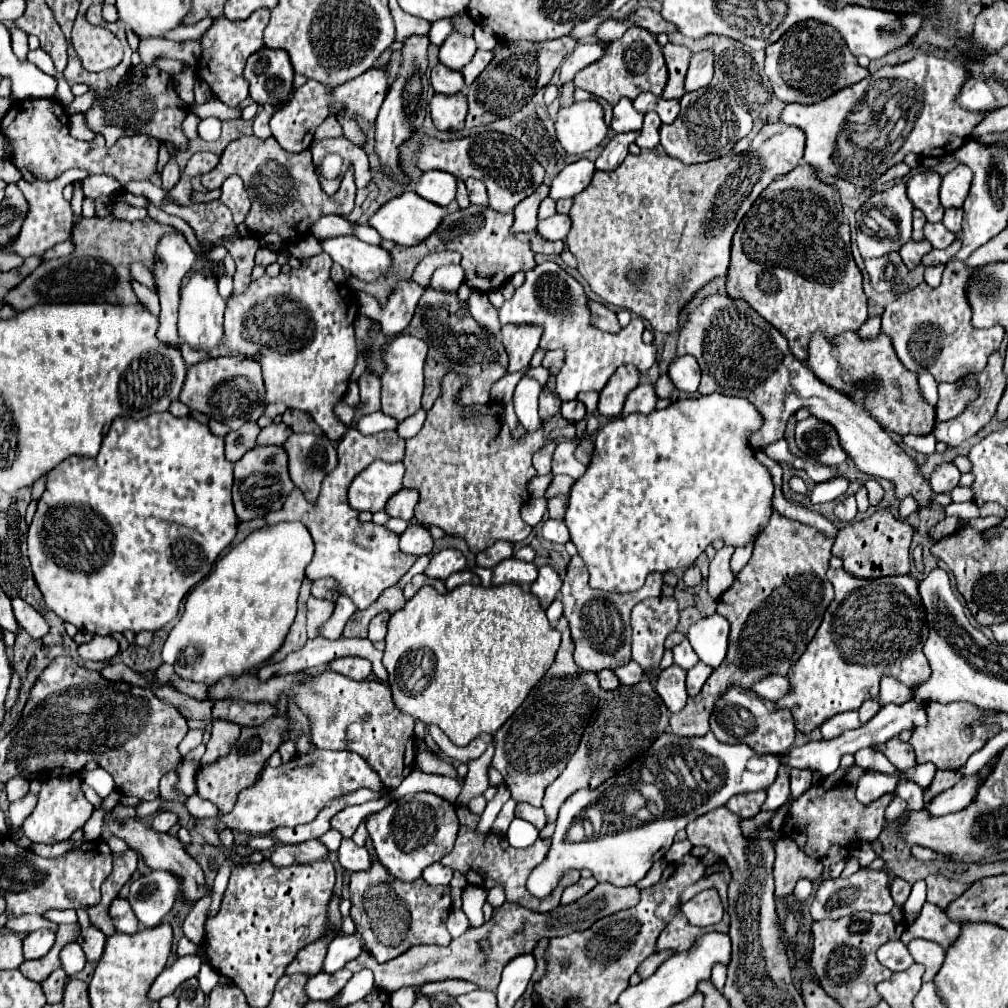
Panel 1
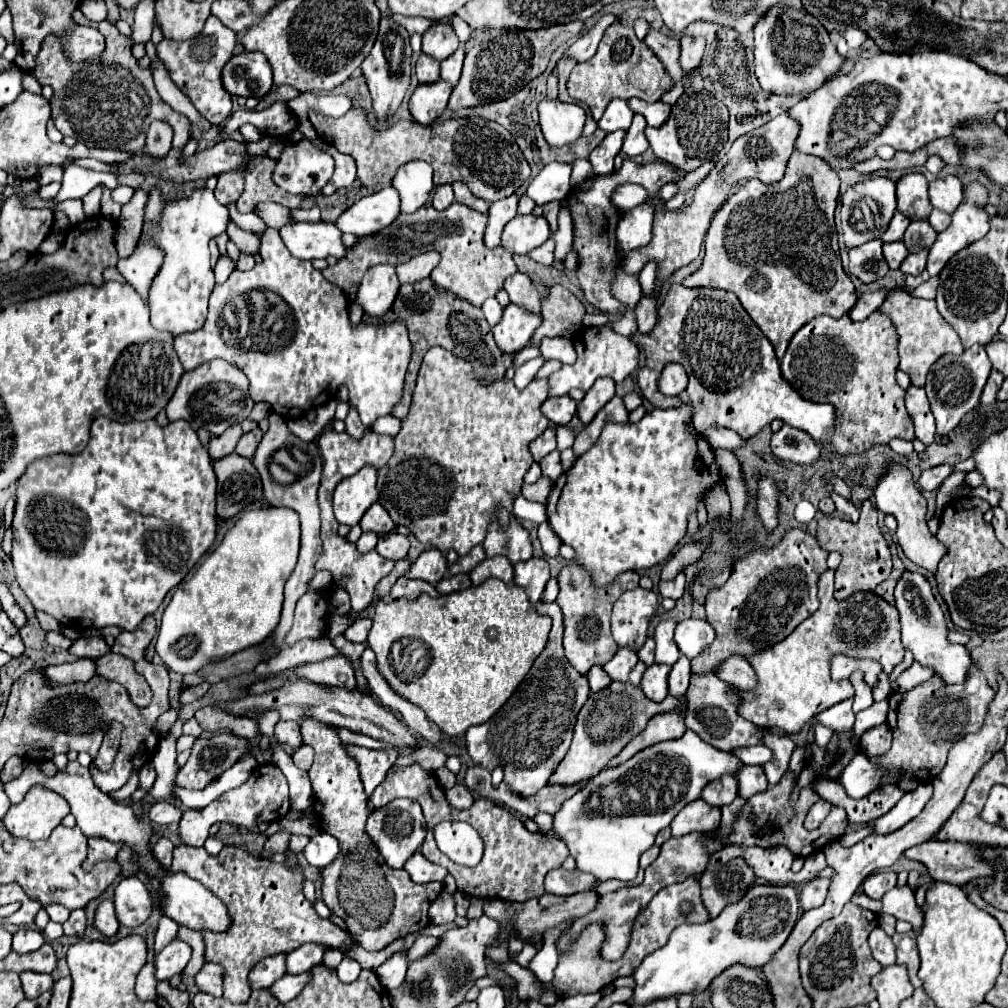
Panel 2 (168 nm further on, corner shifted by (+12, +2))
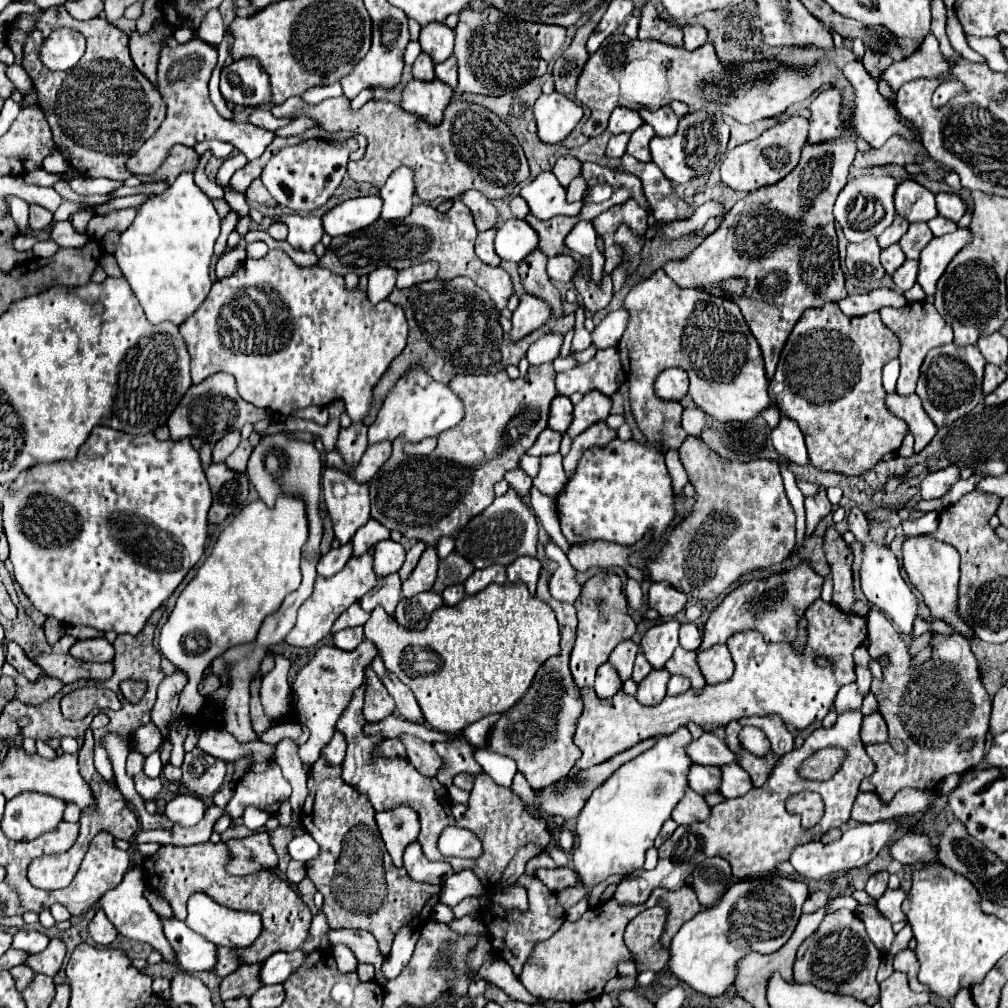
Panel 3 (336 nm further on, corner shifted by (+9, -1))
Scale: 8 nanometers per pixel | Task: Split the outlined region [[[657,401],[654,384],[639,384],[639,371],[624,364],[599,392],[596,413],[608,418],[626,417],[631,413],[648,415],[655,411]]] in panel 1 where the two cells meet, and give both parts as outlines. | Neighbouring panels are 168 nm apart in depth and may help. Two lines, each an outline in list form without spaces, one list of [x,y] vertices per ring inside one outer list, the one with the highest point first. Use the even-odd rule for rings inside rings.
[[[624,364],[614,372],[605,387],[599,392],[597,414],[608,418],[621,416],[626,397],[639,385],[639,371]]]
[[[639,384],[626,397],[621,416],[626,417],[631,413],[648,415],[651,411],[655,411],[657,401],[654,384]]]

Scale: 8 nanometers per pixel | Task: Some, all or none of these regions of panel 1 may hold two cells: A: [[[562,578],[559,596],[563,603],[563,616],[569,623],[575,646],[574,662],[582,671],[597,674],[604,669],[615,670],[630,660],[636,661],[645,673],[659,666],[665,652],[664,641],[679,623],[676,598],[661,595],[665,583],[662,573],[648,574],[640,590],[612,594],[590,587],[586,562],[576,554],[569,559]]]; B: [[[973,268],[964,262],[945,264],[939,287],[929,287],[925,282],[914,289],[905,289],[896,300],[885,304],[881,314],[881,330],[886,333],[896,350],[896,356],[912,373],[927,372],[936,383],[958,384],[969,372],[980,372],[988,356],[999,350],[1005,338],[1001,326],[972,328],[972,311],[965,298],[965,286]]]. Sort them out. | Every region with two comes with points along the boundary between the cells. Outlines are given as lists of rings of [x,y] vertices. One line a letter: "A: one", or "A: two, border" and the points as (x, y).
A: two, border (660, 593), (658, 596), (643, 598), (630, 611), (631, 659)
B: one

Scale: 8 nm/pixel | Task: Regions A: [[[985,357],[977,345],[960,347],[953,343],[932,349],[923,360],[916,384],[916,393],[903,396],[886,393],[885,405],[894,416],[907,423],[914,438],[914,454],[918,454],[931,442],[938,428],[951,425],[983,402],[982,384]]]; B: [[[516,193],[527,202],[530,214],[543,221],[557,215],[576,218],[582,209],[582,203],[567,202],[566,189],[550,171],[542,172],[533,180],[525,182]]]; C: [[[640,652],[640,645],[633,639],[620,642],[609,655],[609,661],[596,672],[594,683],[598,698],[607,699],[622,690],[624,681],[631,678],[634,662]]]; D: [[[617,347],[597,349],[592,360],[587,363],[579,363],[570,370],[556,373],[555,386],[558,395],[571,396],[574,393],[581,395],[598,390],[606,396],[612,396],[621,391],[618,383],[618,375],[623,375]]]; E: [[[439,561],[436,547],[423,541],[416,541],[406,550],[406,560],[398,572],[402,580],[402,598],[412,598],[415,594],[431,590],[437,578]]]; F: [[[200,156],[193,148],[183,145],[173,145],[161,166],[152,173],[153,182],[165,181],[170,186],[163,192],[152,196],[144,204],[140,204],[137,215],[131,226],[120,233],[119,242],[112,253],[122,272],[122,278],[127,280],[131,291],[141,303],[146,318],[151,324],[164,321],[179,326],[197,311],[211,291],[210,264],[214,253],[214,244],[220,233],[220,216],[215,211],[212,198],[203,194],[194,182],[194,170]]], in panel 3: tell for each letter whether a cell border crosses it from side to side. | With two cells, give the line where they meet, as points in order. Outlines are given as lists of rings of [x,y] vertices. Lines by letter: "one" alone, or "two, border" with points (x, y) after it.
A: two, border (916, 392), (923, 410), (938, 427)
B: one
C: two, border (607, 661), (614, 667), (623, 681)
D: one
E: two, border (427, 545), (408, 576), (402, 581)
F: two, border (193, 171), (184, 170), (169, 184)

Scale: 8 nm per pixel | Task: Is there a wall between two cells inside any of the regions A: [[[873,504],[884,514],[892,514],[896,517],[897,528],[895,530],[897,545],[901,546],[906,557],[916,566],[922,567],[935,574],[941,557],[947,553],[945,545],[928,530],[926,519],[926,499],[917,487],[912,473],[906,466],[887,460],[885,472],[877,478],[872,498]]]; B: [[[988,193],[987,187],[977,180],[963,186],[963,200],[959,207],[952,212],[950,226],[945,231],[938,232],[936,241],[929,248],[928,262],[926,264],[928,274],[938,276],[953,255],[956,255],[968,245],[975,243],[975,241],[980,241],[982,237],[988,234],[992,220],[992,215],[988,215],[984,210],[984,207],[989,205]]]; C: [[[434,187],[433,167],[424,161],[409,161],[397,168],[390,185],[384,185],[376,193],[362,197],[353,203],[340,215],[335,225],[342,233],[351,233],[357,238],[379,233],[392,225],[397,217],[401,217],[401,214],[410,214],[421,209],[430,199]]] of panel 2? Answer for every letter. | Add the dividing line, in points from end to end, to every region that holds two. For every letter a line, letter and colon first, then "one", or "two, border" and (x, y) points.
A: one
B: one
C: two, border (390, 185), (399, 195), (401, 213)

